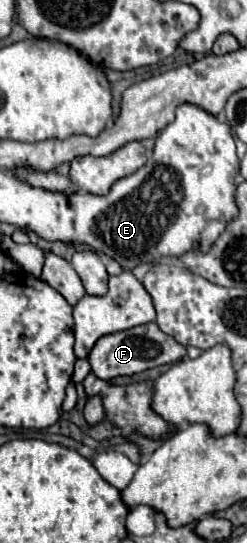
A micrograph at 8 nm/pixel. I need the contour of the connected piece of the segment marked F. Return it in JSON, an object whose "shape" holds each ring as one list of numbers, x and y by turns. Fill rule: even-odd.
{"shape":[[147,323,147,325,139,325,135,329,103,335,95,343,95,349,91,349,89,363,91,363,93,373,99,379,109,381,109,379,115,379,115,377,131,377,135,373,143,373,143,371,153,369,153,367,175,363,175,361,183,359,185,353,187,353,185,347,179,345,173,337,167,337,157,327,157,323]]}

